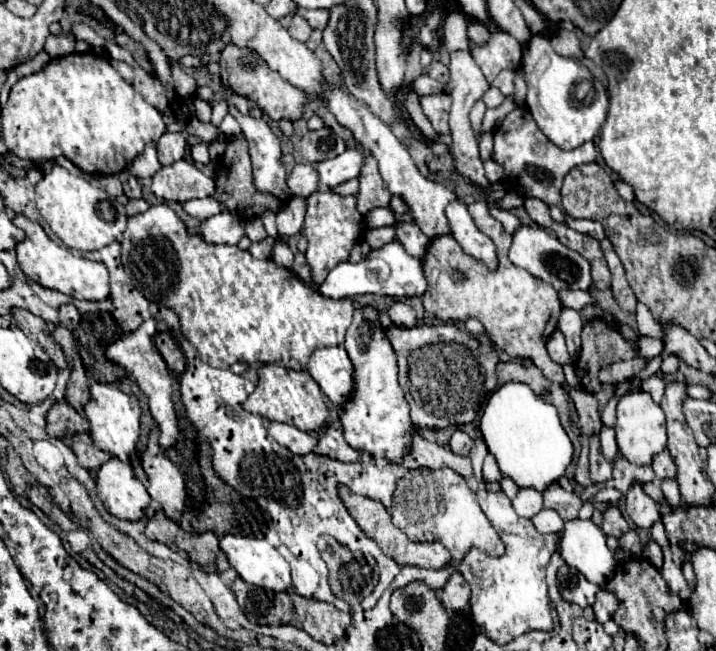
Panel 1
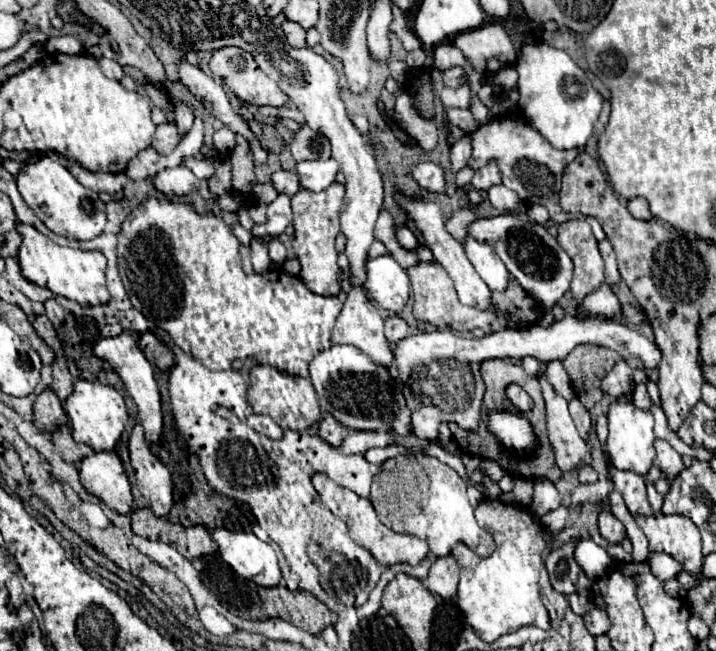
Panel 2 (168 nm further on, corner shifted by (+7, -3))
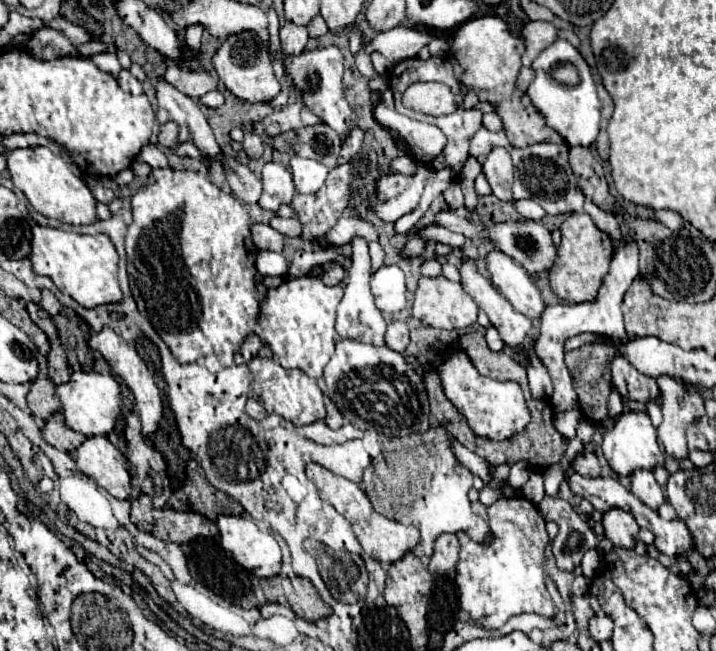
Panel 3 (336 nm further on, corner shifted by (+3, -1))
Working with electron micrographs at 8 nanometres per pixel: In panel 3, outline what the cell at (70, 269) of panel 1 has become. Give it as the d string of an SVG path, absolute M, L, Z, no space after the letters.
M33 226L33 240L31 240L31 254L29 260L33 264L33 272L47 276L53 284L75 302L85 308L95 308L101 304L121 302L123 294L117 284L117 252L113 242L105 236L83 236L71 234L55 228Z

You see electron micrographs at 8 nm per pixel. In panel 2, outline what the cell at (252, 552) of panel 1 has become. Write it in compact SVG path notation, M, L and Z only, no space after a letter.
M215 528L213 540L219 544L221 558L243 578L257 580L263 586L277 586L281 570L277 566L275 550L259 540L253 532L231 532Z

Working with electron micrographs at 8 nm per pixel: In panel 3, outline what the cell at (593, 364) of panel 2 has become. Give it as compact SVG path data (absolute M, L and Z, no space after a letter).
M585 344L577 350L565 354L565 364L573 376L573 386L579 396L579 410L589 422L607 418L607 398L611 394L611 362L617 356L617 350L611 344Z

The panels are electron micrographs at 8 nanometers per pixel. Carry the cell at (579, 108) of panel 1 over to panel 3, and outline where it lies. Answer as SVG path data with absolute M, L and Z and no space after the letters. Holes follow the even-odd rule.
M555 40L547 46L531 64L535 78L527 88L527 96L531 98L533 106L543 114L545 124L553 128L569 146L591 146L599 134L599 120L601 120L601 100L597 98L597 88L591 76L591 70L577 48L573 48L567 40ZM561 64L573 64L579 72L577 86L565 86L551 76L551 70Z

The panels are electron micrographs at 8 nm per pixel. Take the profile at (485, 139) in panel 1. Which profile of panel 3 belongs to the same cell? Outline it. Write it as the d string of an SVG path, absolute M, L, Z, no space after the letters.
M451 184L447 190L445 190L445 200L451 208L459 208L463 206L463 194L461 194L461 188L459 184Z

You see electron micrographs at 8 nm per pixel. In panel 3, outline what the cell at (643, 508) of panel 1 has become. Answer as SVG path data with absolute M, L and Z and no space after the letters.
M633 470L631 474L631 492L649 508L657 510L661 506L661 502L665 500L663 490L659 488L659 484L653 478L653 472L649 470Z

